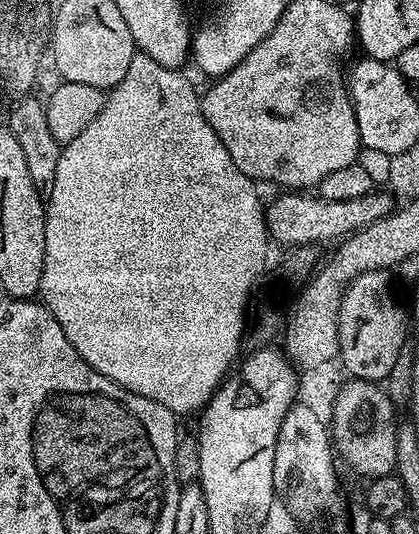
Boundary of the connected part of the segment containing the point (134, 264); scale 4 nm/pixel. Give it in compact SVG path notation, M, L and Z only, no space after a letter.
M144 55L133 56L131 67L127 67L127 75L123 75L120 83L108 90L107 100L104 107L99 111L99 115L95 115L95 119L91 119L91 123L87 123L87 127L83 127L83 131L79 131L79 135L75 135L75 139L71 139L71 143L67 143L62 148L59 167L55 167L55 183L50 185L47 194L47 208L45 210L45 262L43 263L43 275L41 276L41 288L39 290L44 305L51 311L51 315L55 315L59 327L63 327L63 335L67 335L71 347L75 347L77 354L87 364L95 367L95 371L99 371L107 379L122 385L127 391L131 391L135 395L143 395L155 403L163 403L163 407L167 407L174 415L189 413L192 409L197 408L197 410L200 410L208 402L209 398L213 396L218 386L222 384L226 374L230 372L230 370L228 371L229 364L232 363L233 356L237 353L237 348L242 348L243 345L243 334L247 328L247 306L251 300L249 292L252 291L253 284L257 281L257 276L265 269L265 256L269 253L269 245L271 246L269 230L265 227L266 206L263 204L263 201L261 205L261 197L257 194L258 186L252 177L243 175L243 171L239 171L239 167L235 167L231 155L227 155L227 147L223 147L223 139L219 139L219 135L215 135L211 123L207 123L207 119L203 115L199 93L193 90L192 83L183 74L184 72L168 69L159 63L155 63L155 59L150 57Z

